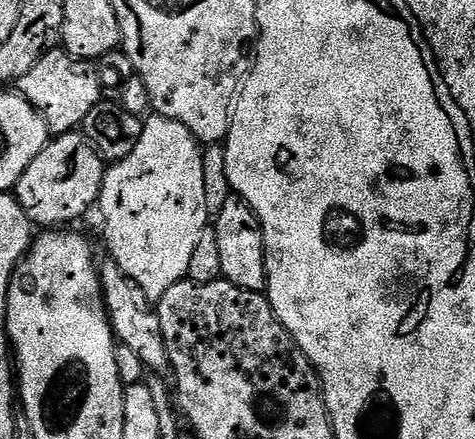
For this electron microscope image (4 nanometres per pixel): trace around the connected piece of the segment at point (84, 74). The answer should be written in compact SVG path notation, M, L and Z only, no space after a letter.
M53 50L38 60L27 74L22 74L18 82L19 95L40 111L40 117L48 123L52 134L77 131L83 125L86 114L101 103L100 76L93 65L86 60L74 58L66 51Z

